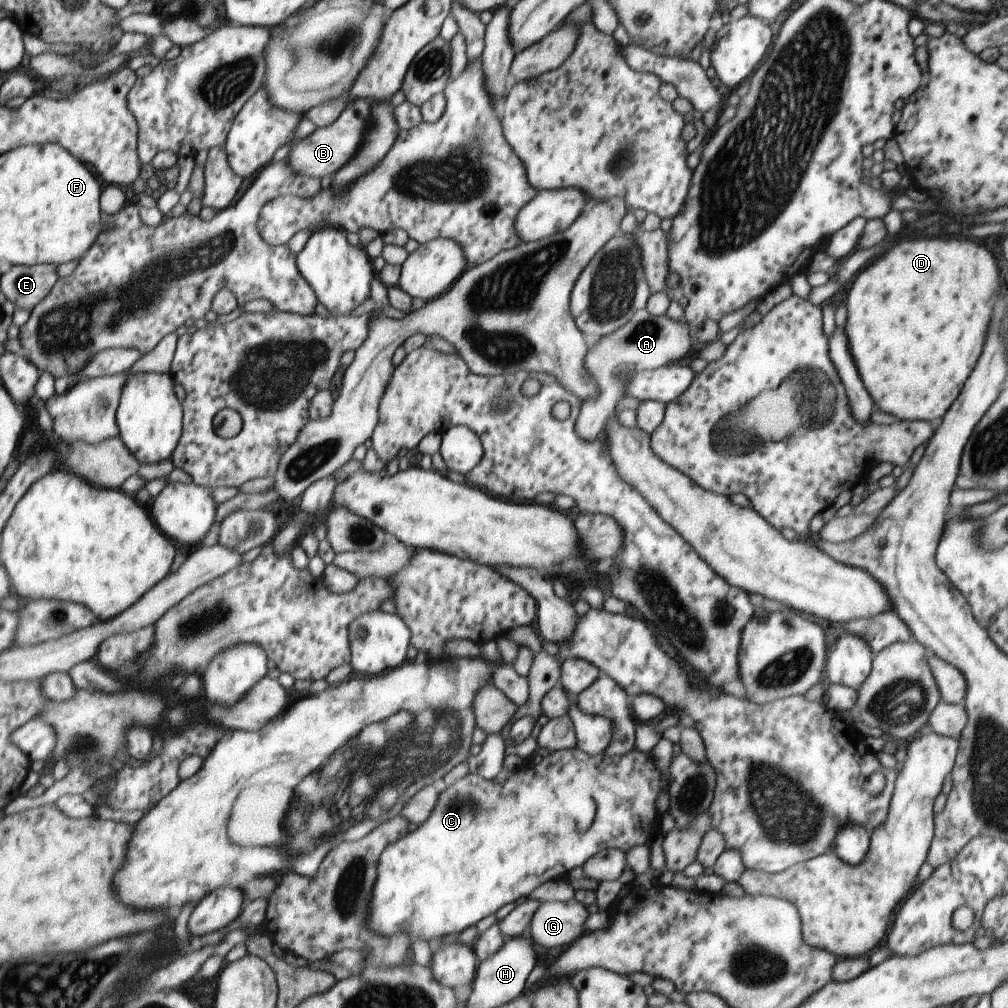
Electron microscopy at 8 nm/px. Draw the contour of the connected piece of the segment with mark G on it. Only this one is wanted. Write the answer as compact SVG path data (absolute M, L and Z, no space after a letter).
M575 898L567 902L542 902L527 926L527 936L543 948L569 947L579 939L581 924L586 926L587 914Z

